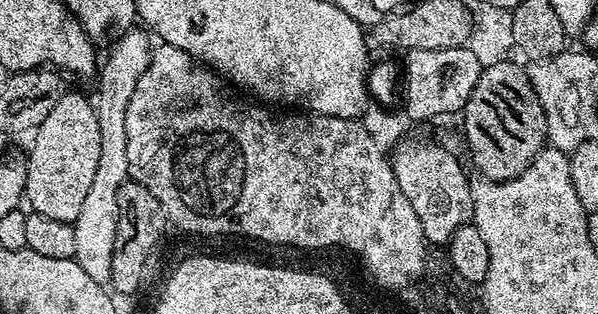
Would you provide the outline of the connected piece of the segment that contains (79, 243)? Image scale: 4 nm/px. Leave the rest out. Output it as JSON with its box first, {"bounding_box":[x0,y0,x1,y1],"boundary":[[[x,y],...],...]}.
{"bounding_box":[72,26,154,285],"boundary":[[[133,26],[112,41],[113,49],[109,57],[104,57],[99,68],[101,85],[95,95],[95,107],[99,118],[99,130],[101,131],[101,149],[99,150],[99,166],[95,169],[95,179],[91,181],[91,190],[87,190],[87,198],[83,202],[83,210],[79,210],[79,218],[72,221],[77,235],[75,254],[77,264],[95,278],[95,282],[108,285],[112,281],[111,260],[115,254],[115,238],[117,237],[117,223],[119,222],[119,190],[130,179],[129,158],[127,156],[127,102],[131,102],[131,93],[135,91],[135,82],[143,78],[143,70],[153,57],[154,41],[150,33],[144,27]]]}

